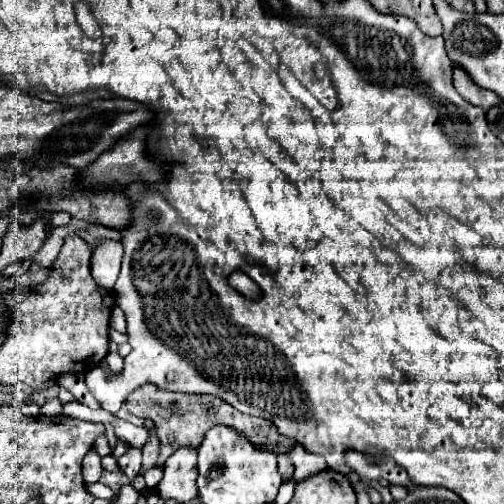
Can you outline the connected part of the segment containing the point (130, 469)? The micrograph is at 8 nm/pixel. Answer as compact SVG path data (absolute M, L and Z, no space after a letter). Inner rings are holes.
M130 448L126 454L122 454L118 458L118 466L120 470L126 474L126 476L136 476L140 472L140 460L142 460L142 454L138 448Z

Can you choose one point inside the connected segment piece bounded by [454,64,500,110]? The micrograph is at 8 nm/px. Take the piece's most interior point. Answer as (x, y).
(478, 96)

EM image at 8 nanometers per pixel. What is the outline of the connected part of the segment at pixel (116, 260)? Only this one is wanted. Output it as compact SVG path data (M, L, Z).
M102 240L94 246L92 276L102 288L106 288L106 290L114 288L114 282L116 282L118 270L120 270L120 260L122 260L120 242Z

